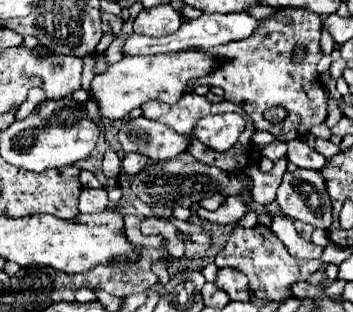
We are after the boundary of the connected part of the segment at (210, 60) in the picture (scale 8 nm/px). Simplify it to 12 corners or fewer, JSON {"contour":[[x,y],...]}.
{"contour":[[196,47],[124,57],[92,79],[102,117],[170,105],[220,57]]}

